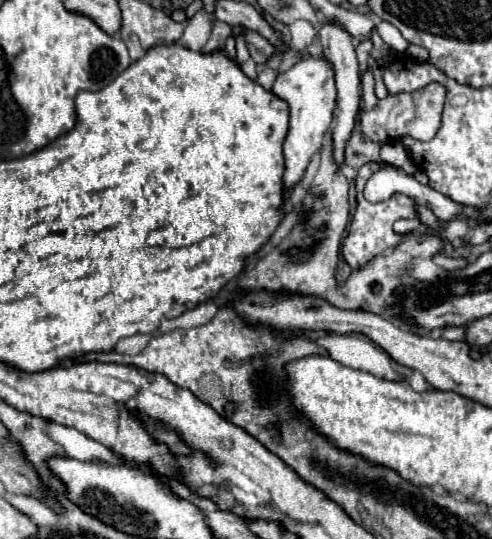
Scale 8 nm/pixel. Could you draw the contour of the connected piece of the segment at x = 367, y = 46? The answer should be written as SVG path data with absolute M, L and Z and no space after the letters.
M365 39L365 41L359 41L359 43L357 43L357 59L359 59L359 69L361 69L361 73L367 69L367 61L369 61L369 57L371 57L371 49L373 49L371 39Z

